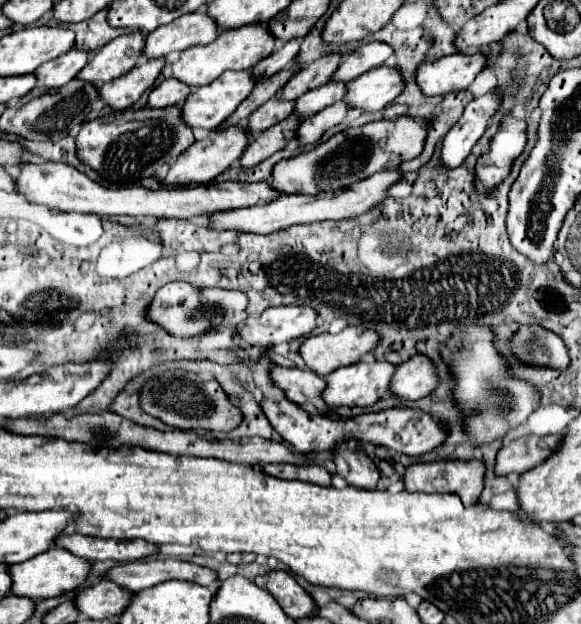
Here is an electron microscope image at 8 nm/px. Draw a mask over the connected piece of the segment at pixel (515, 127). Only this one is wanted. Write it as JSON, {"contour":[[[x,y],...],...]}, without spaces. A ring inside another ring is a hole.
{"contour":[[[506,116],[500,122],[498,132],[490,140],[490,150],[476,162],[476,192],[492,190],[510,174],[514,160],[522,154],[528,142],[526,128],[528,124],[516,116]]]}

